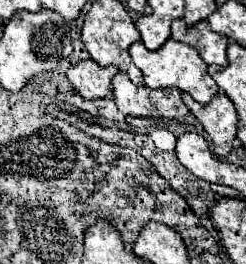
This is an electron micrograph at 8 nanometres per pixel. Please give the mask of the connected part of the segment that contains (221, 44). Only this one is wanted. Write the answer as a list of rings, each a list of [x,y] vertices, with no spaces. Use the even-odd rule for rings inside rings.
[[[174,19],[172,21],[172,39],[194,47],[198,51],[198,55],[202,57],[202,61],[208,65],[220,65],[220,67],[228,65],[228,59],[226,59],[228,39],[220,33],[210,31],[206,21],[200,21],[198,25],[188,27],[184,23],[184,19]]]

